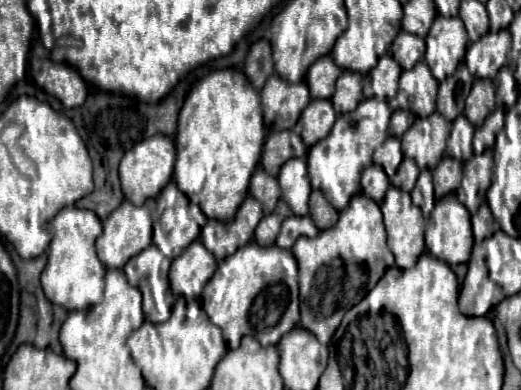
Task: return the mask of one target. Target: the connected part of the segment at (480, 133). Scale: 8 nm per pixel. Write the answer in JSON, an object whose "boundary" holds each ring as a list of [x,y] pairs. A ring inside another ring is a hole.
{"boundary":[[[490,114],[488,120],[476,130],[476,140],[474,140],[476,154],[494,146],[494,136],[500,130],[500,126],[502,126],[502,116],[500,114]]]}

